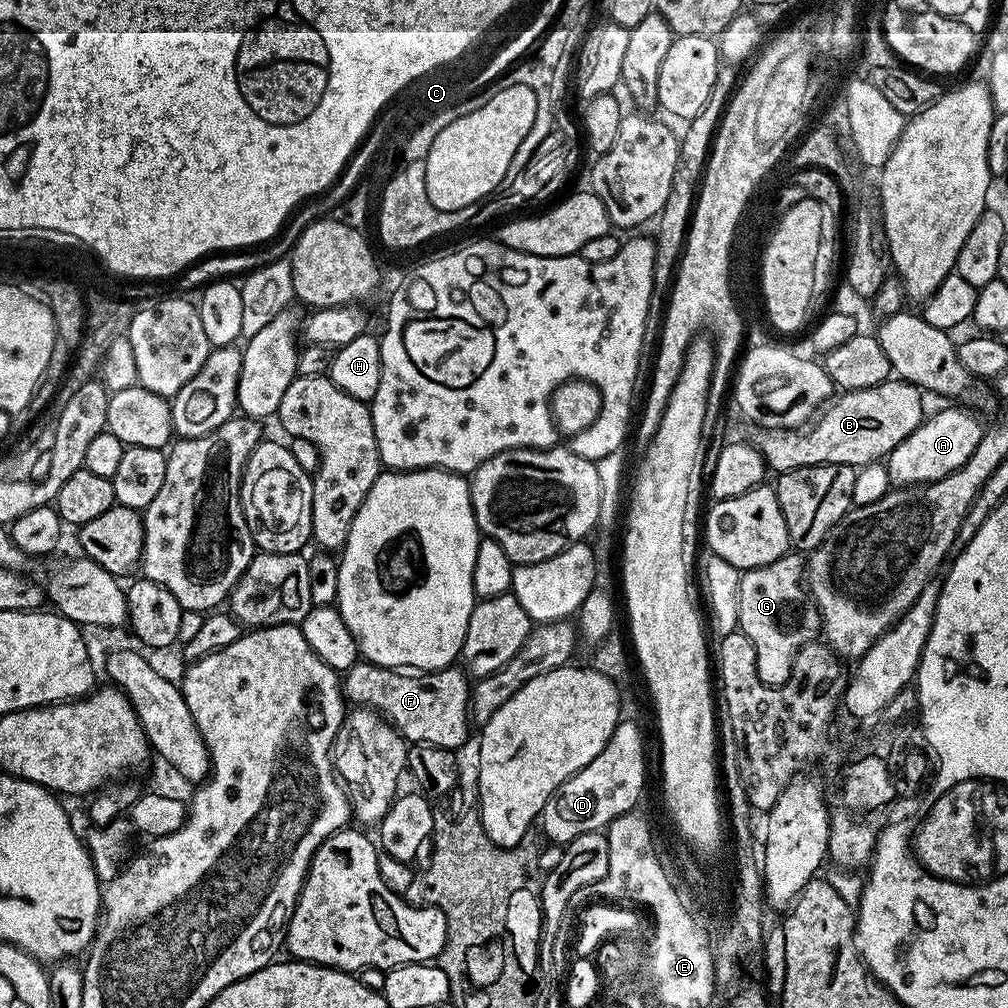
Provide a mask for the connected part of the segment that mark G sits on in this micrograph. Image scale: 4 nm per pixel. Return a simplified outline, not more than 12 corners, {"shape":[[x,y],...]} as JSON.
{"shape":[[805,561],[740,577],[738,628],[758,678],[779,688],[822,632]]}

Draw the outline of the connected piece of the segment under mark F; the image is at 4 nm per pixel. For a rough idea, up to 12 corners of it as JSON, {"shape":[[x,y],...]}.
{"shape":[[358,662],[342,676],[409,745],[460,750],[463,667],[413,674]]}

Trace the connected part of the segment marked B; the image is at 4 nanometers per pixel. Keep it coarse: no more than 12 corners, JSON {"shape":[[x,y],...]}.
{"shape":[[899,378],[754,443],[776,474],[880,462],[924,423]]}

